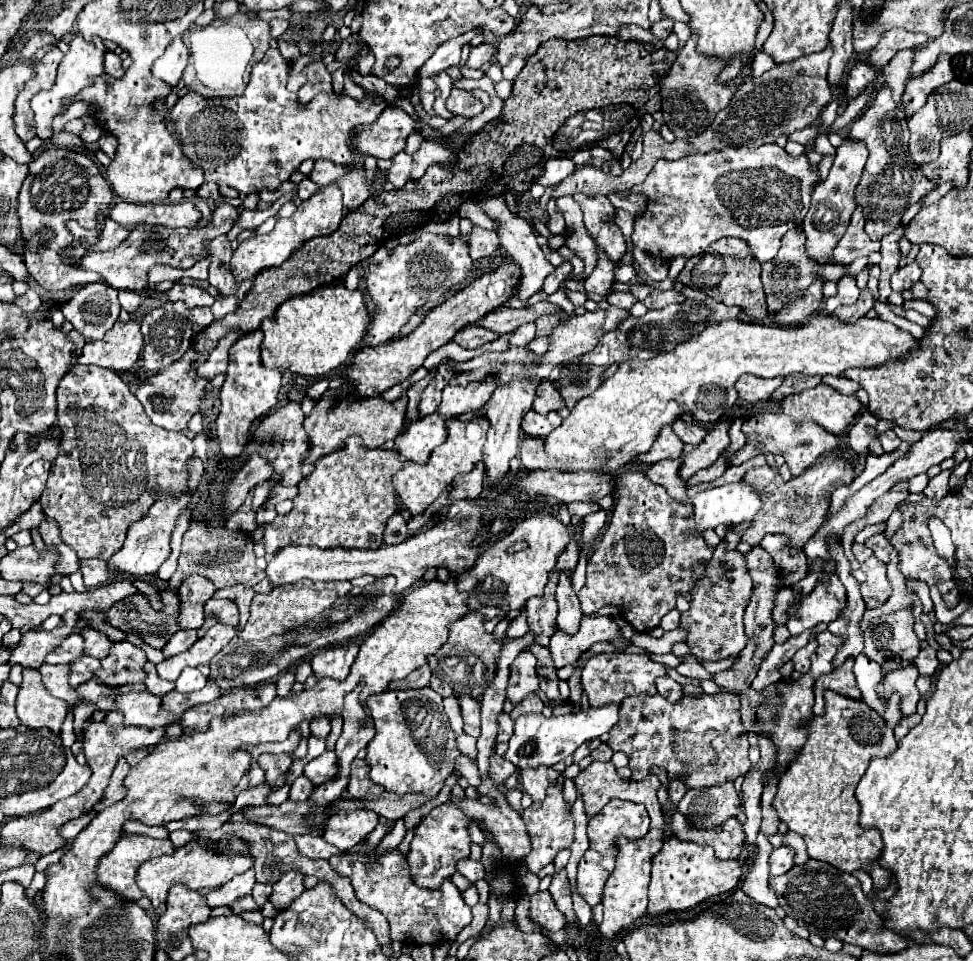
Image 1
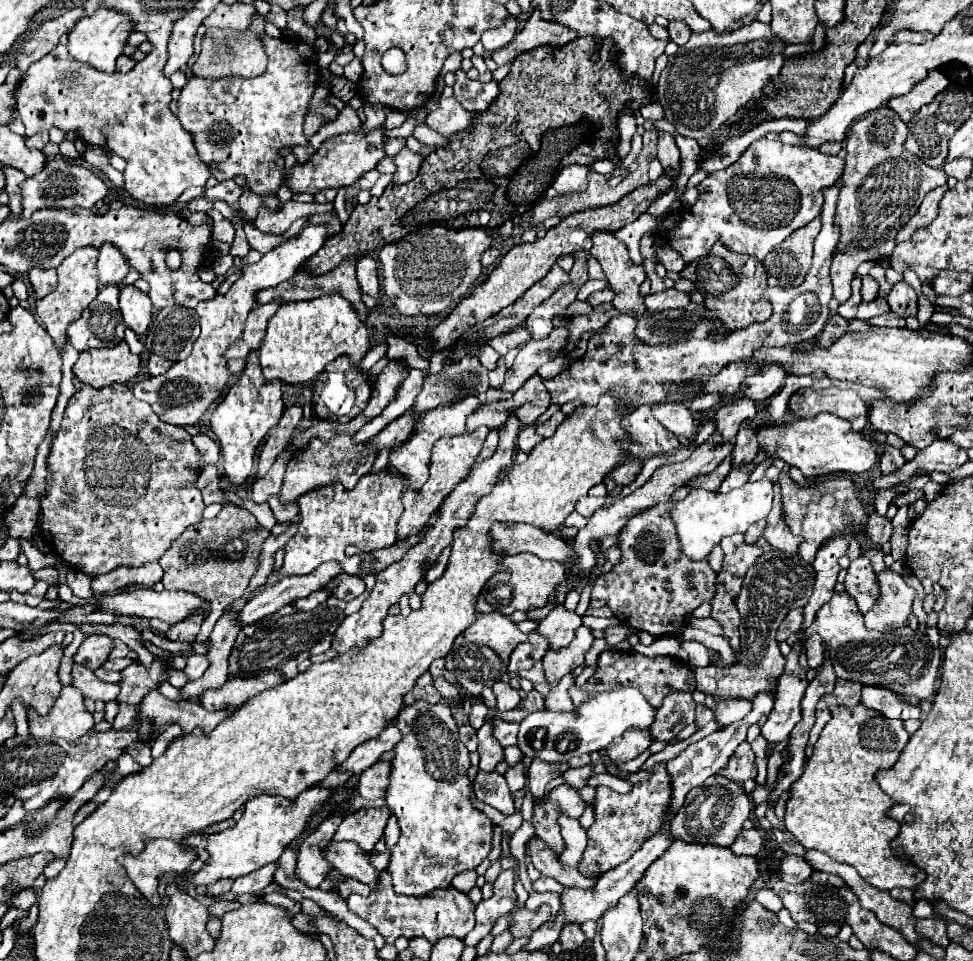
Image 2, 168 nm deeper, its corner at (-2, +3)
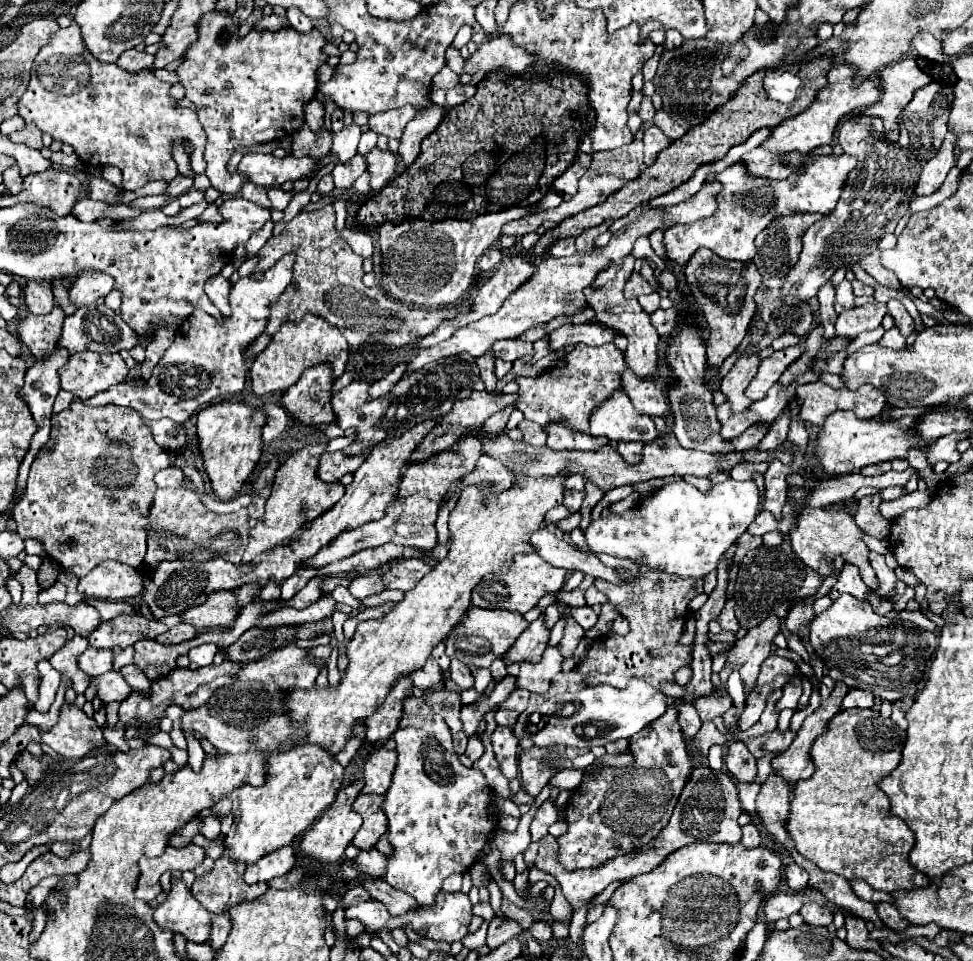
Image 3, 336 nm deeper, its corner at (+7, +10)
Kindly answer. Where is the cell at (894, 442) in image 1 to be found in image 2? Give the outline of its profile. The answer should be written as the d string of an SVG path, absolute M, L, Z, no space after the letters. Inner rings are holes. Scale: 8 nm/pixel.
M884 447L884 453L880 457L880 473L882 475L890 475L896 469L900 469L900 465L904 465L904 457L902 451L896 447Z

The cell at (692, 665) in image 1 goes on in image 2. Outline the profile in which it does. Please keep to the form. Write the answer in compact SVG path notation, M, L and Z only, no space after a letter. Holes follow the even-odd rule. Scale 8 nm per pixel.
M768 551L760 555L756 563L748 569L742 591L736 601L742 619L740 621L742 663L736 663L736 667L730 669L718 665L694 669L696 689L716 699L754 699L754 695L758 693L774 695L776 681L780 673L784 673L784 661L786 661L778 649L776 629L792 609L804 607L808 603L814 579L816 579L814 567L806 563L798 553L792 555L792 553Z

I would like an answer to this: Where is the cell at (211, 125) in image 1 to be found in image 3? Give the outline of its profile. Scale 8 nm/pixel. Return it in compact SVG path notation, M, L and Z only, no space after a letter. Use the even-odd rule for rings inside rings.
M221 10L203 14L197 34L197 42L187 48L177 68L177 76L185 88L185 98L197 106L199 122L207 134L205 174L213 188L235 196L247 178L227 170L229 158L239 146L279 140L301 126L305 102L317 92L317 68L327 62L327 56L321 52L325 38L319 30L299 34L293 28L279 32L251 30L239 38L233 14Z

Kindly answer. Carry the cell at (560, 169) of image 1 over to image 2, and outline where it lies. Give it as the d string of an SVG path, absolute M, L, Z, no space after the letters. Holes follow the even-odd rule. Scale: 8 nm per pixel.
M570 165L566 167L554 181L554 189L560 193L560 195L574 195L574 193L580 193L588 187L588 167L584 165Z

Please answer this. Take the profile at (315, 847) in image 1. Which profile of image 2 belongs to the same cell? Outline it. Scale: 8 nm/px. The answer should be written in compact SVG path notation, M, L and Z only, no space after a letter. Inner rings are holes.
M352 841L344 843L330 843L324 851L324 857L330 861L330 865L344 877L356 879L360 883L366 883L372 891L378 889L378 871L370 865L368 855L360 851L360 847Z

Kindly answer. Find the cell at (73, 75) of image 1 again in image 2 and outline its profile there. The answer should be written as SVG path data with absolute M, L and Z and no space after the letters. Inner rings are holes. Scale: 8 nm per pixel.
M102 7L94 15L86 15L76 23L76 27L70 31L68 51L76 61L88 63L88 65L96 67L98 71L112 73L116 67L116 59L122 55L124 45L132 33L134 33L134 29L132 29L132 21L128 15L124 15L116 9Z

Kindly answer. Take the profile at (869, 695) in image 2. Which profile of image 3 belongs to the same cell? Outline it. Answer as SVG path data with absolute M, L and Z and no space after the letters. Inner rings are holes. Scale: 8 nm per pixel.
M851 688L849 694L843 698L841 710L845 710L845 708L871 708L873 704L875 704L875 696L871 692Z

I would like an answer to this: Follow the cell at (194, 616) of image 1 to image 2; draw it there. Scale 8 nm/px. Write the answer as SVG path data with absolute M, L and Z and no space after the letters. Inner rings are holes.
M198 613L194 617L188 617L176 625L170 627L170 631L166 633L166 639L170 641L186 641L186 643L194 643L196 641L196 633L200 631L200 625L204 621L204 615Z

